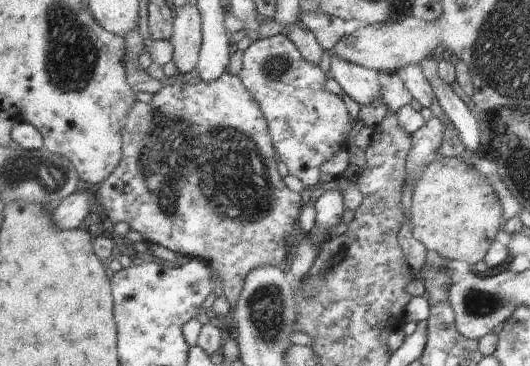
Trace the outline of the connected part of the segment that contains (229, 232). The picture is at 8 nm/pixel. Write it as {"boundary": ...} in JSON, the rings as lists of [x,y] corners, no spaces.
{"boundary":[[[228,70],[214,82],[204,82],[197,79],[191,83],[175,83],[165,85],[165,87],[157,92],[150,104],[138,101],[138,104],[132,108],[132,112],[128,114],[128,118],[124,121],[122,128],[122,136],[124,136],[124,158],[120,162],[120,166],[106,180],[99,183],[93,191],[96,194],[97,210],[102,213],[102,218],[108,217],[112,223],[126,222],[131,230],[141,234],[141,240],[160,244],[176,254],[185,254],[192,259],[200,259],[210,265],[216,273],[218,282],[222,286],[223,294],[230,300],[232,306],[231,314],[228,316],[228,330],[232,340],[238,340],[238,326],[236,326],[236,306],[238,300],[244,290],[244,285],[248,274],[260,266],[278,266],[286,254],[288,254],[288,246],[290,234],[296,234],[296,222],[301,218],[303,207],[306,204],[306,193],[290,190],[280,172],[278,172],[279,157],[274,145],[274,140],[270,136],[270,128],[268,122],[264,118],[264,112],[260,108],[260,104],[254,100],[252,92],[248,92],[248,88],[242,84],[242,80],[237,75],[228,73]]]}

